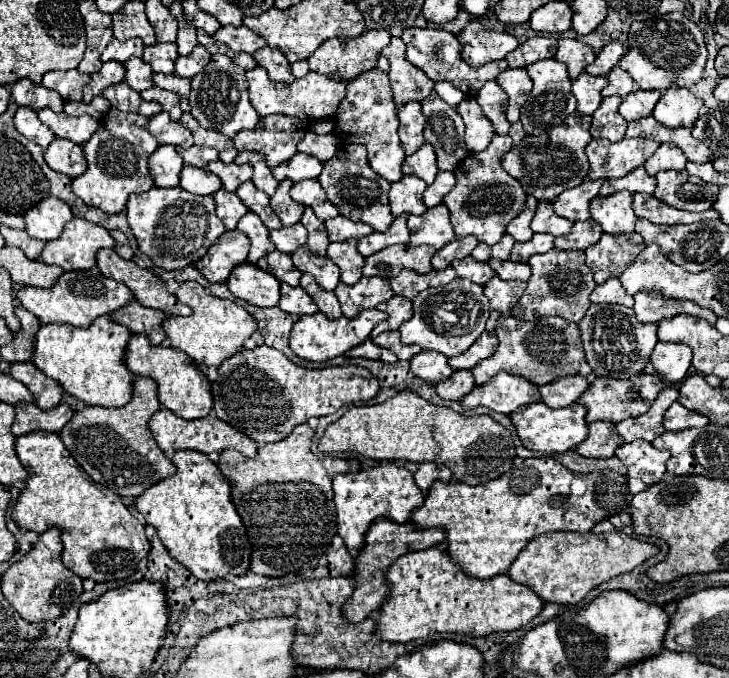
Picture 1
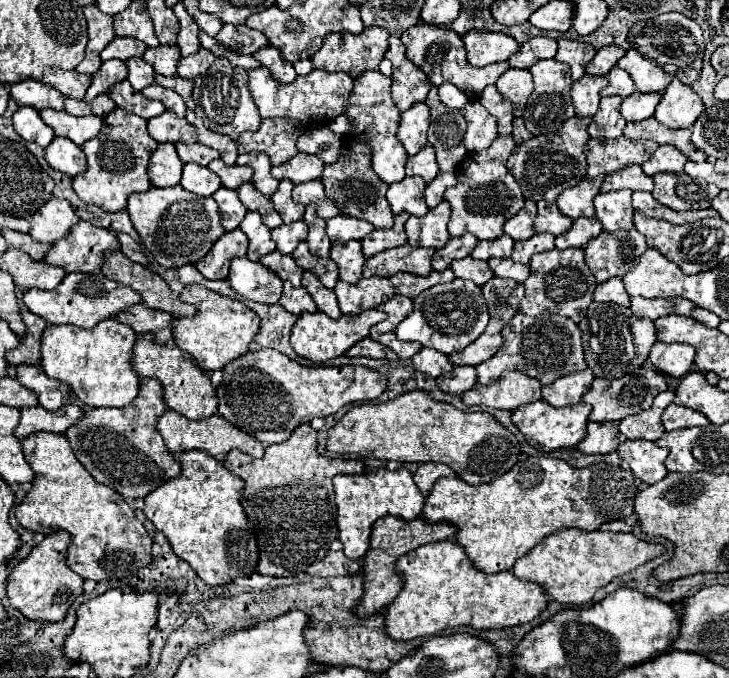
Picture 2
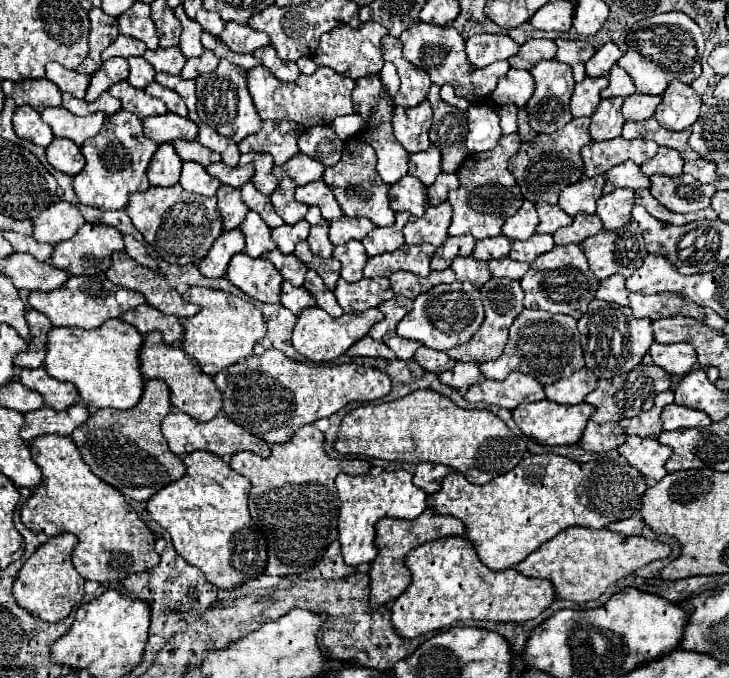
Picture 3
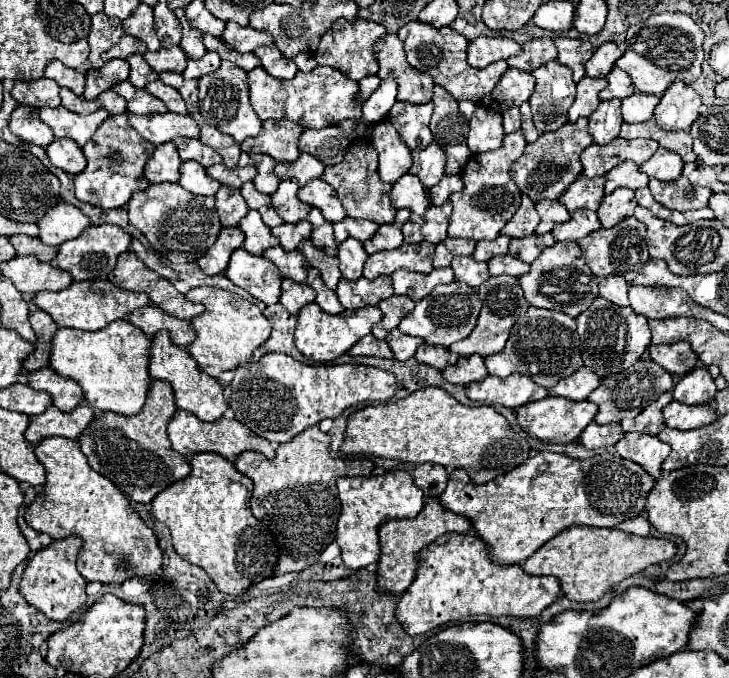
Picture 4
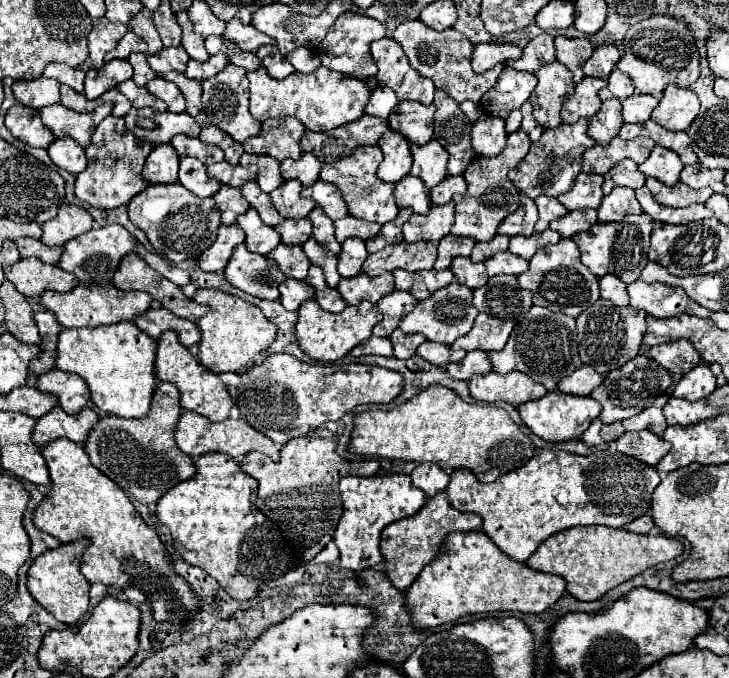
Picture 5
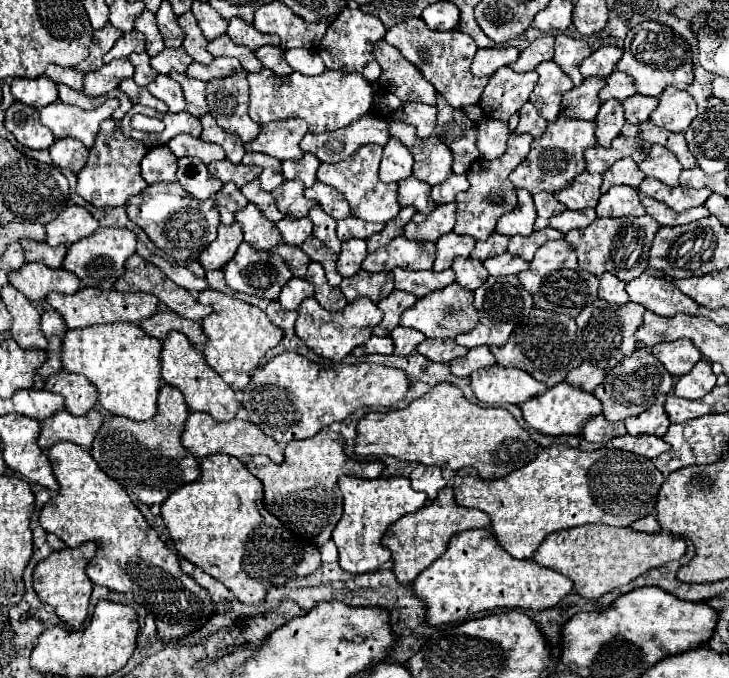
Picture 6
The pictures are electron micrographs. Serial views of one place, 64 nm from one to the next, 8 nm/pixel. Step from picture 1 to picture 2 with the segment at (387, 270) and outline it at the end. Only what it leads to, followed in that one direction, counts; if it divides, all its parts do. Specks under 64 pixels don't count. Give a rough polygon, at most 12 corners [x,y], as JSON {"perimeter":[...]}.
{"perimeter":[[410,244],[366,258],[364,276],[428,276],[434,248]]}

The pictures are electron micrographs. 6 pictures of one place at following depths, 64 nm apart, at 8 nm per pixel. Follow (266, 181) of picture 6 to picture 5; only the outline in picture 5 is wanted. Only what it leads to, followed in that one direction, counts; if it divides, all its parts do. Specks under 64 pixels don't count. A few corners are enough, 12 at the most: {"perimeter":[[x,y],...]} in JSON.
{"perimeter":[[252,154],[262,192],[282,184],[280,162]]}

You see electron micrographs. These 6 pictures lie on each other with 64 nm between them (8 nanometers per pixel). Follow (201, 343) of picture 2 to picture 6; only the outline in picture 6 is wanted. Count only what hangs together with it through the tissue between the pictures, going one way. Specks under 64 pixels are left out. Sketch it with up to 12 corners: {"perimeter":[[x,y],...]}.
{"perimeter":[[206,288],[204,360],[254,372],[282,340],[268,316]]}

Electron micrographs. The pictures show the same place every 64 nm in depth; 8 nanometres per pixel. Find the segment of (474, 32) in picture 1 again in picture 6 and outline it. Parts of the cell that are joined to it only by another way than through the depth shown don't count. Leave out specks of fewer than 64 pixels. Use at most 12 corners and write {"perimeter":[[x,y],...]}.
{"perimeter":[[480,48],[474,76],[492,76],[518,60],[516,48]]}

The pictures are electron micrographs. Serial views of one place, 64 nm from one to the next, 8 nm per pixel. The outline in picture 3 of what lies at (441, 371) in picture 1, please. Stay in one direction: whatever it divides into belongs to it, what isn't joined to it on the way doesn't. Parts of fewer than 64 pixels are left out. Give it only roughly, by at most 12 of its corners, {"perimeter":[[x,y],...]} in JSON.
{"perimeter":[[418,348],[414,360],[424,370],[440,374],[454,368],[446,352]]}

